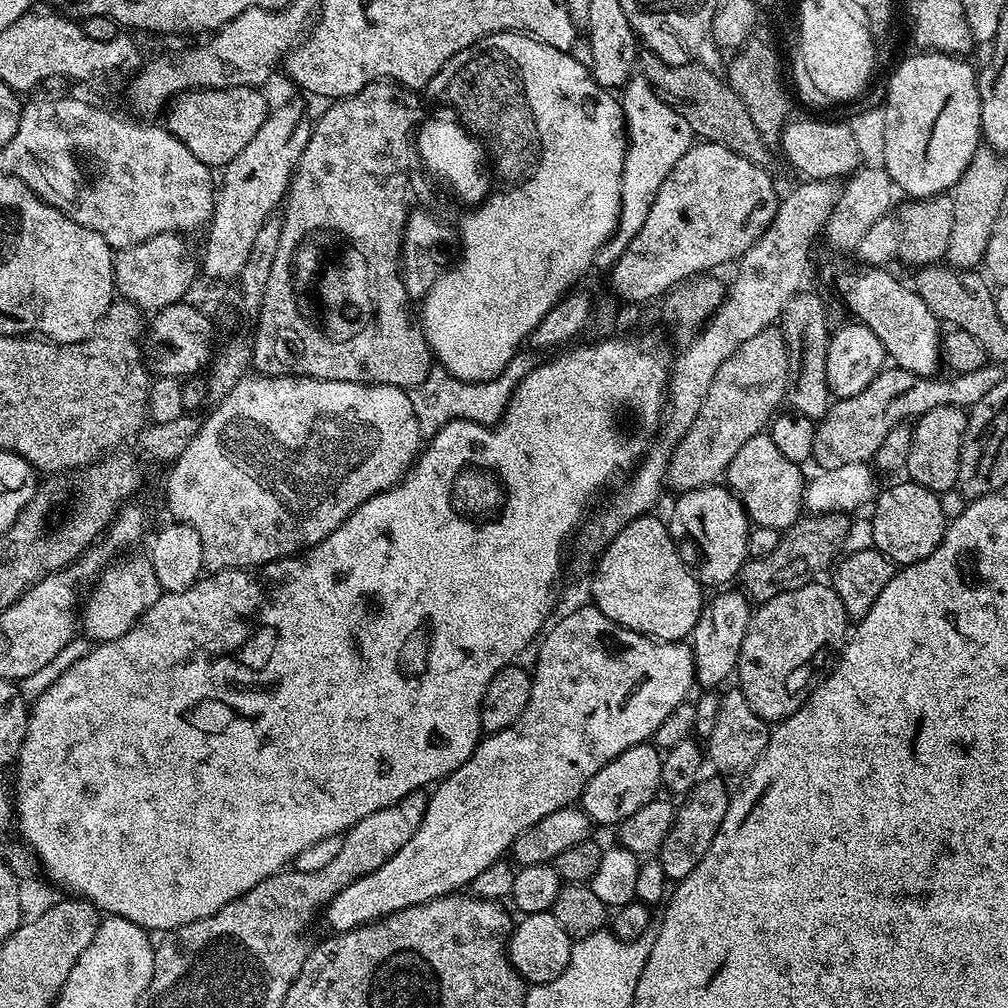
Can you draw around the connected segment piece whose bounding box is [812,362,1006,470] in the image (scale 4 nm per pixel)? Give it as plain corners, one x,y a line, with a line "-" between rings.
986,362
973,372
953,375
953,380
940,380
939,375
910,374
910,370
895,366
885,367
874,378
874,382
862,390
862,394
836,400
827,414
818,421
812,443
812,460
817,464
815,467
823,470
850,466
850,462
867,464
875,457
878,446
882,446
886,434
890,434
894,426
918,418
926,410
934,410
934,406
971,409
983,396
990,394
990,390
994,390
994,386
998,386
998,382
1005,379
1005,376
1005,369
993,362

